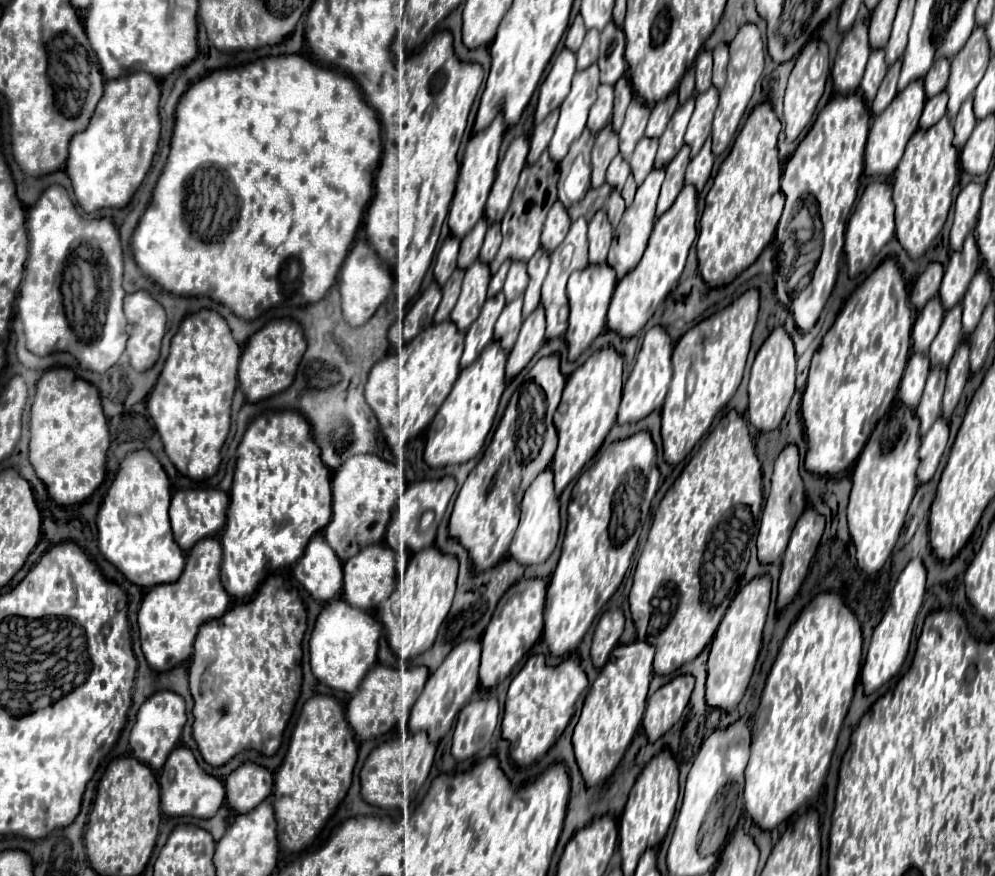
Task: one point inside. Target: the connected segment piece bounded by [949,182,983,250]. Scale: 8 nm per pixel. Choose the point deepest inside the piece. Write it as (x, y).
(967, 204)

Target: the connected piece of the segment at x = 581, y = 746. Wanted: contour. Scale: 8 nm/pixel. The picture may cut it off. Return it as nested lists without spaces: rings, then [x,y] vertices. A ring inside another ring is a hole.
[[[647,642],[621,644],[611,652],[611,658],[591,684],[573,732],[575,758],[587,786],[595,786],[609,778],[631,744],[645,712],[647,688],[653,676],[653,654],[655,648]]]

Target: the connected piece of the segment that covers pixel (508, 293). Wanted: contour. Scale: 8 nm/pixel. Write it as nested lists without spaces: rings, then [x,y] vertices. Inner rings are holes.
[[[511,262],[505,286],[503,286],[503,294],[507,298],[507,302],[515,300],[519,294],[523,294],[523,290],[527,288],[529,276],[527,276],[527,264],[525,262]]]

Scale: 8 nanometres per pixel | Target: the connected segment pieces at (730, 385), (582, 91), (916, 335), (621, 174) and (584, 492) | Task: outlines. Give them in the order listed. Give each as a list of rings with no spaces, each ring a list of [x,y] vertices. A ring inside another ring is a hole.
[[[751,288],[743,292],[737,300],[733,300],[727,308],[711,314],[709,318],[689,328],[675,344],[671,356],[673,380],[661,410],[663,416],[661,436],[665,448],[665,462],[679,464],[701,440],[701,436],[709,430],[715,414],[735,394],[743,378],[743,368],[751,346],[751,332],[757,320],[757,310],[759,310],[759,292]],[[689,372],[695,374],[693,394],[685,392],[685,380]]]
[[[591,64],[587,70],[575,72],[571,92],[567,94],[567,98],[561,104],[559,122],[557,122],[555,134],[549,142],[549,148],[547,148],[555,162],[561,162],[565,158],[565,154],[569,150],[569,144],[575,138],[579,138],[579,134],[583,132],[589,108],[595,102],[593,86],[595,86],[595,90],[599,86],[599,68],[597,68],[597,64]]]
[[[939,296],[931,298],[931,302],[927,302],[927,306],[921,310],[911,330],[915,352],[927,352],[927,346],[931,346],[935,334],[939,332],[939,326],[943,322],[943,312],[945,310]]]
[[[617,154],[617,156],[611,160],[611,164],[609,164],[609,170],[607,170],[607,182],[609,182],[615,190],[621,190],[621,188],[623,188],[623,182],[627,180],[629,174],[631,174],[629,162],[625,162],[621,154]]]
[[[641,430],[629,438],[617,440],[599,456],[599,460],[581,474],[573,500],[569,502],[569,518],[567,518],[567,530],[565,540],[561,546],[561,558],[551,574],[551,582],[547,588],[547,602],[545,602],[545,630],[543,638],[555,656],[569,656],[577,650],[579,642],[583,640],[585,632],[593,624],[597,612],[601,606],[613,596],[613,592],[619,588],[629,564],[633,550],[637,546],[639,534],[641,534],[641,522],[649,518],[649,508],[653,494],[657,492],[659,482],[659,470],[655,466],[655,444],[651,440],[651,434],[647,430]]]

